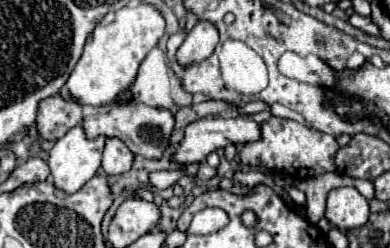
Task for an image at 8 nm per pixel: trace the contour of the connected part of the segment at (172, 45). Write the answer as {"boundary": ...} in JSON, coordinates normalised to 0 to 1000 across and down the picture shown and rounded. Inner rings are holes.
{"boundary":[[[467,121],[459,133],[451,133],[436,149],[436,157],[428,169],[428,226],[441,246],[449,238],[454,202],[459,198],[459,185],[469,173],[469,161],[477,149],[477,121]]]}

